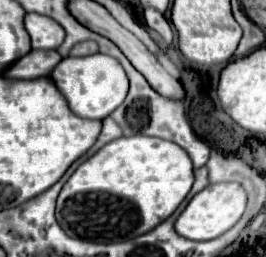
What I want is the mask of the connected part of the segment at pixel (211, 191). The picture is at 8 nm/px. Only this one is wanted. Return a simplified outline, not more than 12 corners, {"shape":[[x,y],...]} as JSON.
{"shape":[[236,182],[210,184],[178,216],[188,240],[212,240],[244,214]]}

